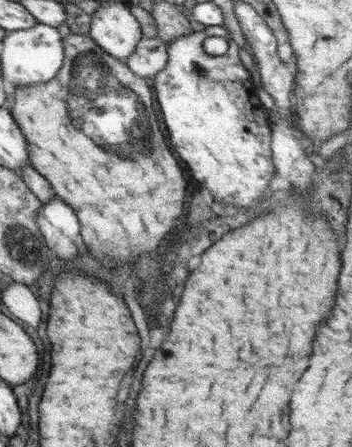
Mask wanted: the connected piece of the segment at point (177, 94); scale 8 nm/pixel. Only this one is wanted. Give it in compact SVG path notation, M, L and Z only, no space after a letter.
M205 26L203 31L193 31L189 35L178 37L175 43L168 45L167 63L154 75L153 87L169 131L169 141L177 155L187 163L187 168L196 181L199 181L207 198L244 210L269 198L264 197L263 193L269 191L269 182L276 174L272 157L272 120L269 110L257 97L257 86L253 84L251 73L241 63L239 45L231 41L225 56L217 58L205 52L207 37L225 37L231 40L231 34L224 26Z

